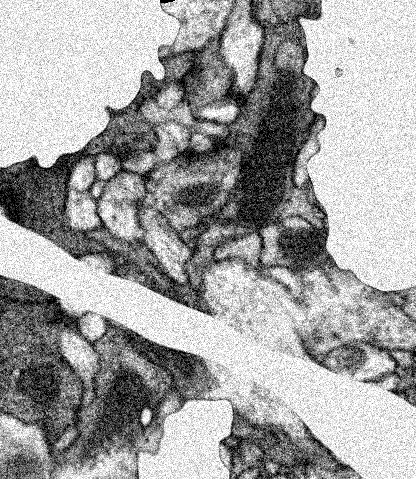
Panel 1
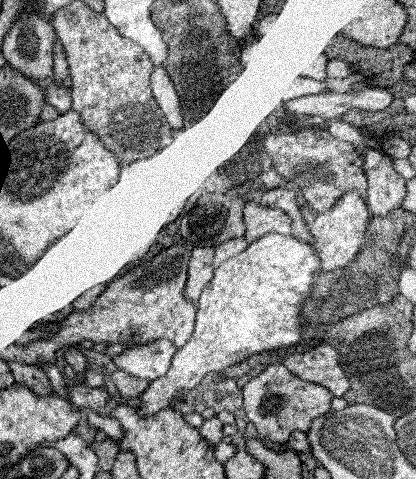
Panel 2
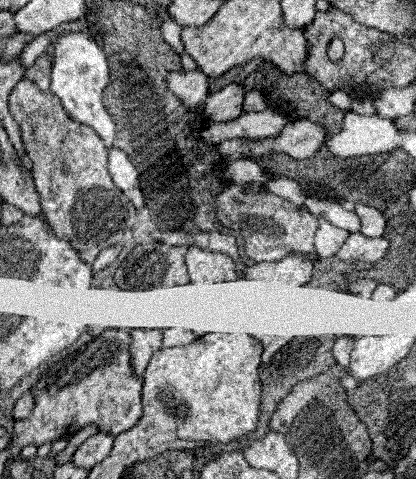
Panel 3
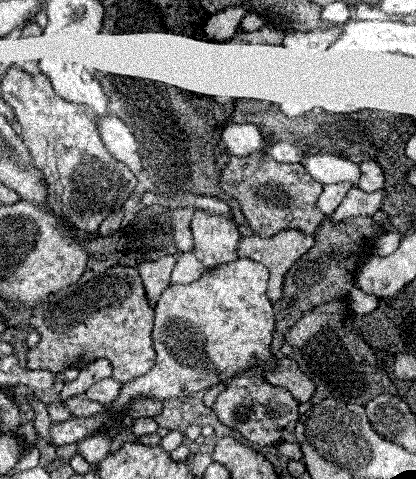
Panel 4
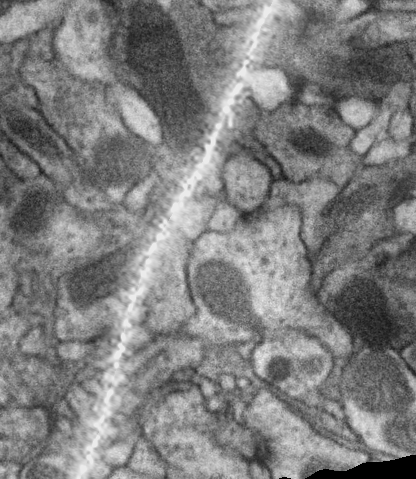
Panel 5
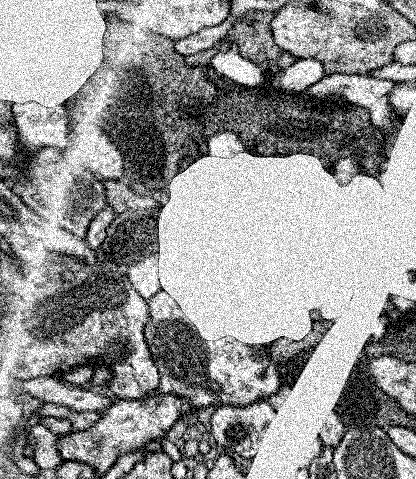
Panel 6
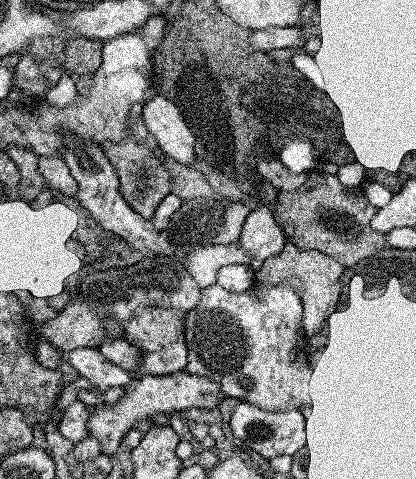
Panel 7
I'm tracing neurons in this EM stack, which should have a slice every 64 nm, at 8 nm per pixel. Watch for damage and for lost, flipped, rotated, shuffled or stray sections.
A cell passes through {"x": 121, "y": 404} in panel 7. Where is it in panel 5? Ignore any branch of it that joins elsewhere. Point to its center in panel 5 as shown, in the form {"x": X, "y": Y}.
{"x": 154, "y": 367}

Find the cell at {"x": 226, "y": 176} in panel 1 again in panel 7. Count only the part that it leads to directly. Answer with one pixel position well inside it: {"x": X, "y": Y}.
{"x": 321, "y": 215}

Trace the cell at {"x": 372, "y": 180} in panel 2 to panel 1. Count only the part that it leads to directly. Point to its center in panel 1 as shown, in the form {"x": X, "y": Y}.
{"x": 118, "y": 209}

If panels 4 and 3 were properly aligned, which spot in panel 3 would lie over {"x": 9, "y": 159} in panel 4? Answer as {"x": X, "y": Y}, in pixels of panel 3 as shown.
{"x": 10, "y": 179}

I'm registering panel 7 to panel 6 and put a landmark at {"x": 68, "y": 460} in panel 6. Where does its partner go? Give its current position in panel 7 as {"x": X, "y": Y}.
{"x": 89, "y": 432}

